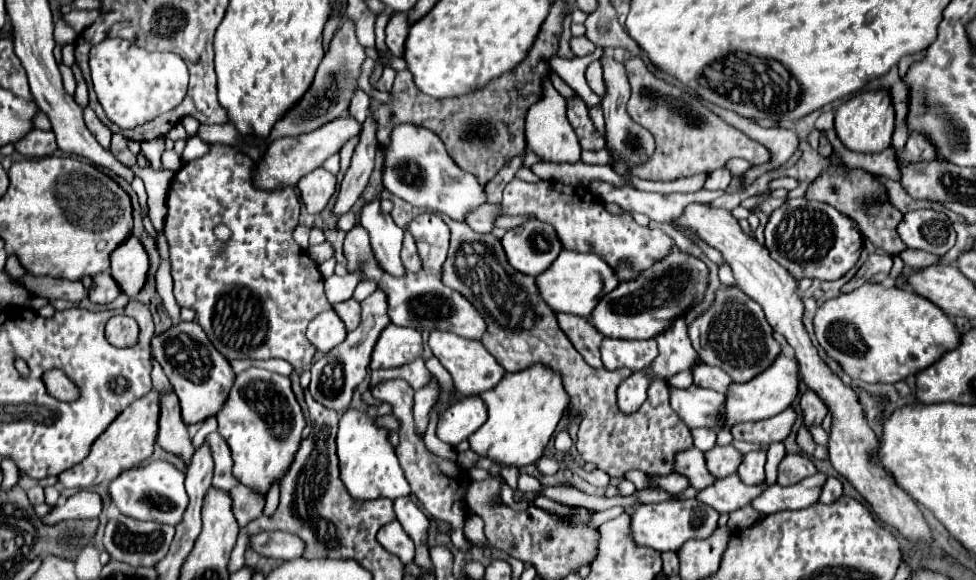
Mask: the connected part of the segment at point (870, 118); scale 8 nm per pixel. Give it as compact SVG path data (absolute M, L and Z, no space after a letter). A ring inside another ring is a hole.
M865 91L849 101L841 103L835 113L835 133L839 141L855 153L881 153L891 145L891 135L895 129L895 111L889 99L889 93L883 91Z

